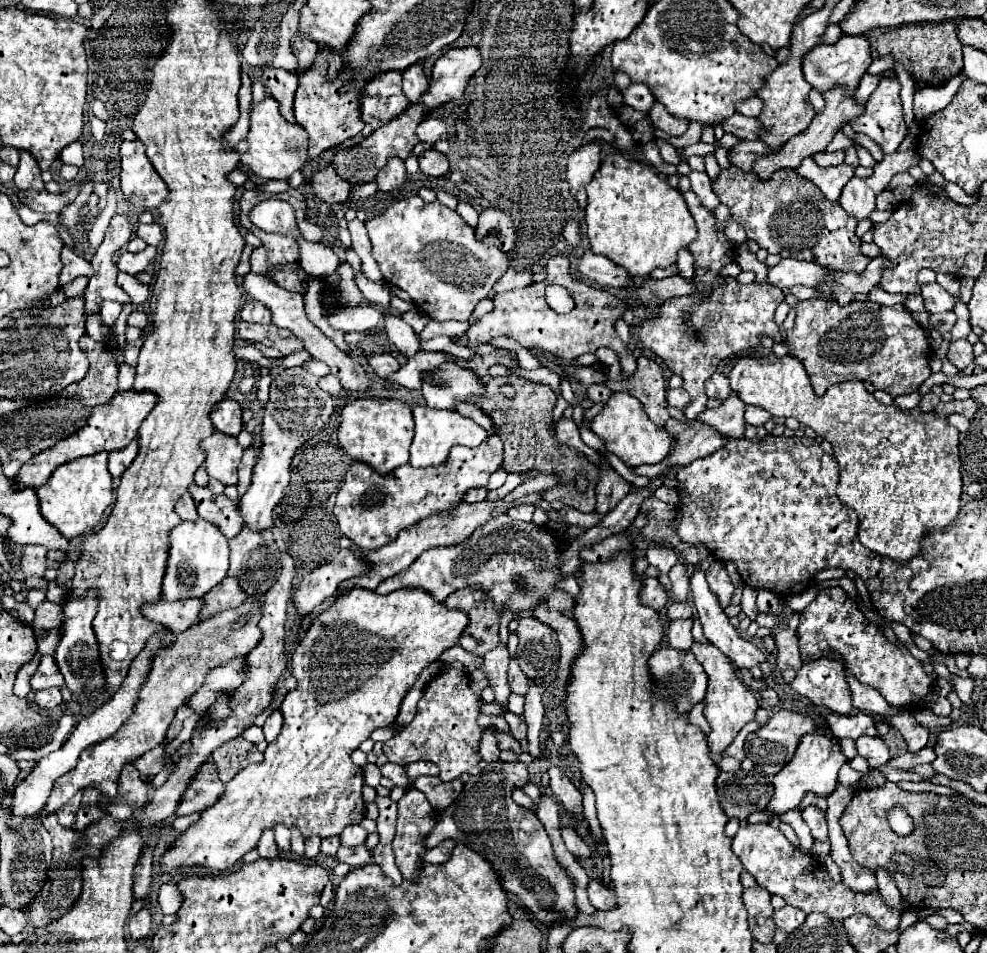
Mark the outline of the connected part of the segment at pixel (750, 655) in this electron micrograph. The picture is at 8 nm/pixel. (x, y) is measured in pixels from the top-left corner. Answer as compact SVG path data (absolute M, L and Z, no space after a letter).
M695 573L691 577L691 595L705 637L713 645L717 645L727 657L731 657L735 667L749 669L765 659L765 653L761 653L753 643L743 641L737 629L729 623L729 617L719 605L719 597L709 589L705 581L705 573Z

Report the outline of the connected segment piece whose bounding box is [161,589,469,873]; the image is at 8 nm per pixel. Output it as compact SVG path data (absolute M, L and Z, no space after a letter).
M347 589L347 593L339 593L335 597L335 603L323 611L313 623L311 627L307 629L305 637L299 641L293 657L291 657L291 673L293 677L297 679L297 687L293 691L289 691L281 703L281 713L283 713L283 729L279 733L279 737L267 745L267 751L265 751L265 759L257 765L249 765L247 769L241 769L227 785L225 785L225 791L223 795L219 797L219 801L213 805L213 807L207 807L199 821L189 825L189 829L185 833L181 833L181 837L173 843L173 847L163 855L161 859L161 865L163 865L163 871L165 873L171 873L173 867L191 867L191 865L203 865L203 867L209 867L211 871L225 871L229 869L233 863L237 863L247 851L251 851L253 847L257 847L257 841L261 837L261 831L267 829L267 827L273 827L275 823L285 823L287 827L291 825L297 825L303 833L303 837L311 837L311 835L319 835L321 839L323 837L329 837L329 835L341 835L341 831L351 825L351 823L359 823L365 815L365 801L363 801L363 795L361 795L361 787L363 787L363 771L361 767L353 765L351 761L351 753L369 737L369 733L377 727L389 727L397 713L399 713L399 703L403 699L403 695L409 691L409 687L415 683L415 677L435 659L439 659L439 655L457 645L457 639L459 635L463 633L463 629L467 627L469 619L463 611L451 611L447 609L443 603L435 601L427 591L421 591L421 589L399 589L399 591L393 591L389 595L379 595L375 591L367 591L367 589Z

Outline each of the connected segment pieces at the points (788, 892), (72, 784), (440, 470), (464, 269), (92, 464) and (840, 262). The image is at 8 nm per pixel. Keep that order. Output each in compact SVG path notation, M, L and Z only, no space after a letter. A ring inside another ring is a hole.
M745 823L733 837L733 851L741 859L743 867L755 877L757 885L767 889L773 895L783 897L795 909L805 913L823 913L831 919L843 919L855 913L867 913L881 929L899 927L901 913L889 909L881 895L875 893L855 893L847 889L843 883L835 883L823 867L817 867L811 857L807 857L801 849L793 847L785 835L773 827L771 823Z
M253 595L239 609L229 609L225 613L219 613L217 617L193 625L183 633L177 633L173 645L163 649L153 659L151 673L139 693L139 703L135 705L135 713L129 717L127 725L123 725L113 737L95 743L81 753L77 767L55 781L51 797L43 807L43 811L37 815L37 819L43 821L47 815L57 813L77 791L89 787L97 789L107 797L115 797L123 767L139 759L149 749L163 743L163 737L175 717L177 707L181 707L183 701L187 701L187 697L191 697L191 693L195 693L195 689L203 685L203 677L207 677L207 673L211 673L215 665L225 665L227 661L231 661L231 657L245 657L249 651L253 651L253 647L261 639L261 631L257 627L259 619L261 619L261 595ZM241 613L251 613L251 621L239 631L233 631L231 625Z
M497 433L489 435L479 447L459 447L455 445L449 453L449 459L439 467L415 469L411 465L397 467L387 475L377 473L365 463L353 463L345 473L343 487L335 496L335 519L341 529L341 535L349 537L355 547L363 551L379 549L399 535L399 531L417 525L421 519L427 519L435 513L457 509L463 501L463 495L475 487L487 487L489 477L503 465L503 441Z
M419 195L391 203L365 227L383 279L407 291L415 305L435 321L467 321L475 305L491 293L495 281L509 267L507 255L477 241L457 211L439 201L425 203Z
M107 451L89 455L89 457L79 457L75 461L63 463L55 469L55 473L47 479L45 485L37 489L39 503L41 503L41 513L43 517L59 529L59 533L67 539L77 537L79 533L85 533L93 529L103 511L111 503L111 475L107 471Z
M731 165L729 169L721 169L711 187L721 203L729 207L731 217L743 225L747 237L769 253L805 261L813 259L829 269L853 273L863 273L871 261L859 249L861 241L855 235L857 221L849 217L839 203L827 201L811 181L799 177L793 169L775 171L763 181L755 173L745 173Z

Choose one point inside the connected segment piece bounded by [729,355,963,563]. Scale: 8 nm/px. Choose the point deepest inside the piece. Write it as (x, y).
(899, 470)

